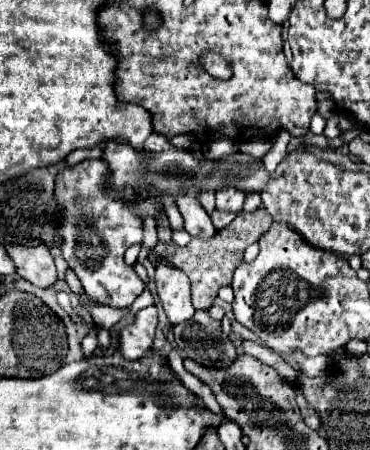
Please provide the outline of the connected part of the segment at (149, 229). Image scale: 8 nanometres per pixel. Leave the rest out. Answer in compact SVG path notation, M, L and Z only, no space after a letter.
M144 217L143 218L143 242L142 245L146 246L148 250L154 248L154 244L158 241L157 236L157 224L154 218Z

